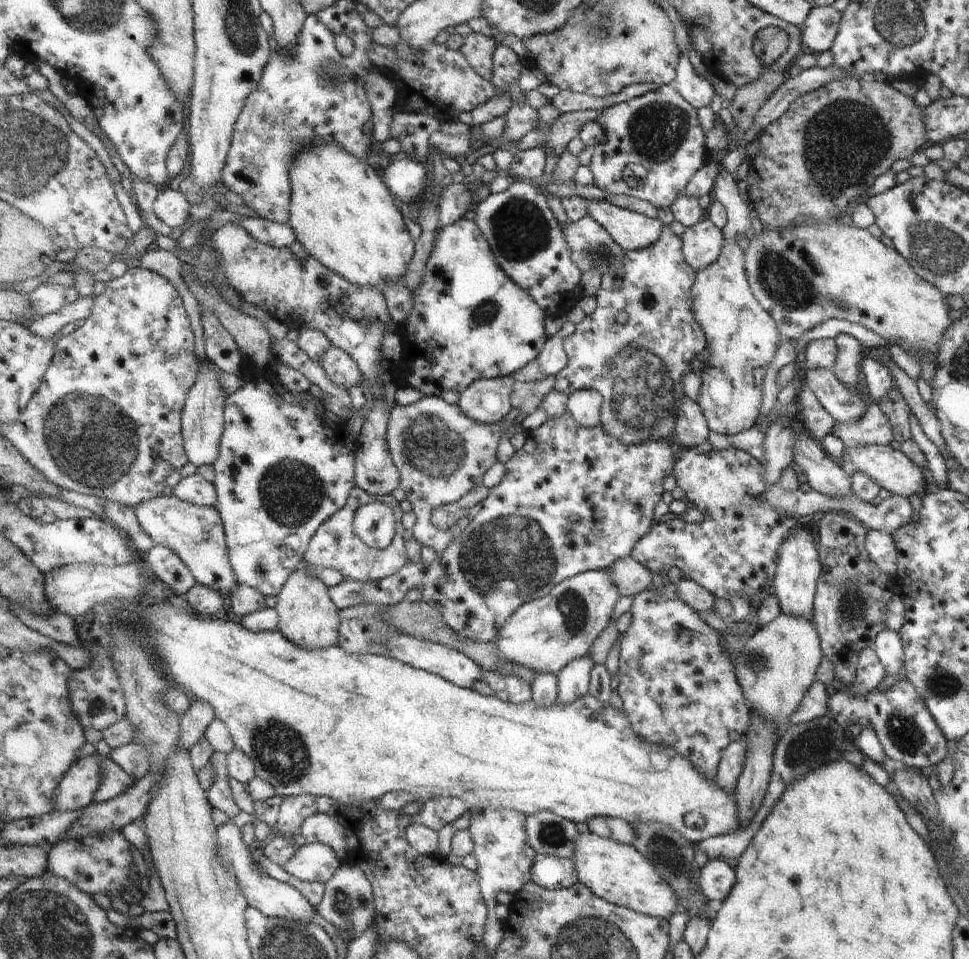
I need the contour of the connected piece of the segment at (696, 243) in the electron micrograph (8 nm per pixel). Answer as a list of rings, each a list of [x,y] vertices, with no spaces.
[[[706,217],[686,229],[681,238],[684,257],[696,271],[713,264],[720,256],[721,234]]]

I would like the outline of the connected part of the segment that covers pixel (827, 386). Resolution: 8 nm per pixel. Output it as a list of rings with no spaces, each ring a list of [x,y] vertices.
[[[830,369],[802,371],[802,381],[836,423],[856,421],[863,416],[869,404],[869,398],[854,397]]]

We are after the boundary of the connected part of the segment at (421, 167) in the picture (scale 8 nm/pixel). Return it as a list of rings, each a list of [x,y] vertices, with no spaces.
[[[401,154],[387,166],[383,180],[395,198],[411,203],[425,190],[427,177],[426,164]]]

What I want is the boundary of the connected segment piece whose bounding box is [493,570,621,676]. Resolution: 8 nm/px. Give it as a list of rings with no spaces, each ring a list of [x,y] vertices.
[[[608,570],[587,571],[569,577],[547,596],[526,602],[512,614],[493,640],[497,654],[509,664],[558,676],[571,661],[590,654],[592,644],[611,624],[620,596]]]

